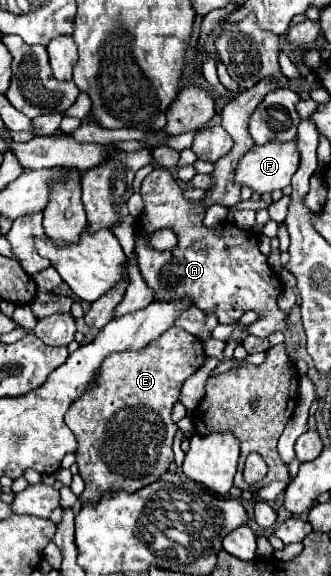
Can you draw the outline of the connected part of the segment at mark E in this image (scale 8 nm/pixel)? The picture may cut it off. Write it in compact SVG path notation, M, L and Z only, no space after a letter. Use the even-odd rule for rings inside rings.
M171 327L159 339L139 351L113 353L105 359L97 377L97 385L87 395L77 399L65 413L65 423L75 433L79 443L75 455L79 475L85 481L85 491L81 495L83 503L99 501L103 491L139 491L141 487L157 481L169 469L169 465L173 463L171 445L177 431L177 425L171 419L171 409L179 399L181 385L203 365L203 361L203 343L181 327Z

